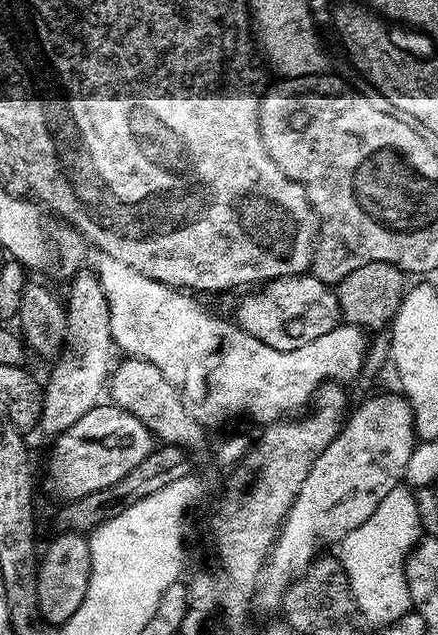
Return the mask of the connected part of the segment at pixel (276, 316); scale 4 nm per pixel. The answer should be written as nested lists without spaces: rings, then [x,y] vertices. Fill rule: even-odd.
[[[313,275],[281,277],[255,288],[238,305],[236,324],[248,335],[276,347],[276,351],[296,351],[340,323],[338,294]]]

